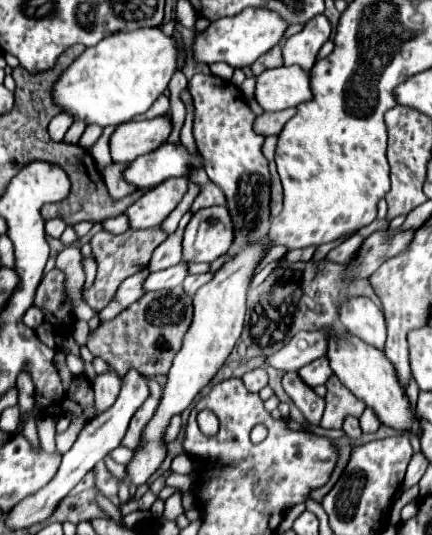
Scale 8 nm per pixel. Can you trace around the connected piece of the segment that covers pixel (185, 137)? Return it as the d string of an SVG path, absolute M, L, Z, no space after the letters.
M185 88L185 90L181 90L179 98L183 100L183 104L185 104L185 110L186 110L186 119L180 132L180 140L181 143L187 148L187 150L189 150L191 154L193 154L193 156L197 156L198 149L192 133L194 107L192 105L191 96L189 96L189 92L187 92L187 88Z

